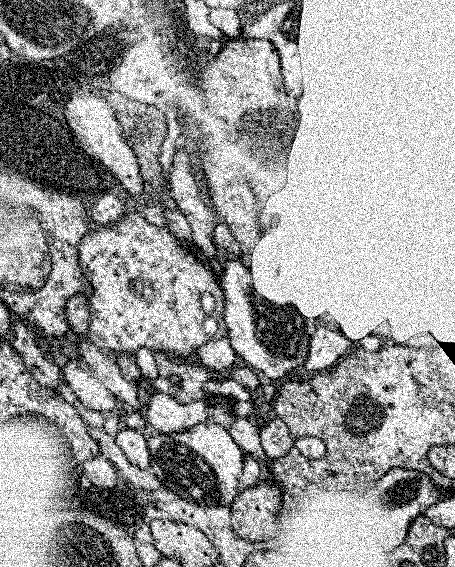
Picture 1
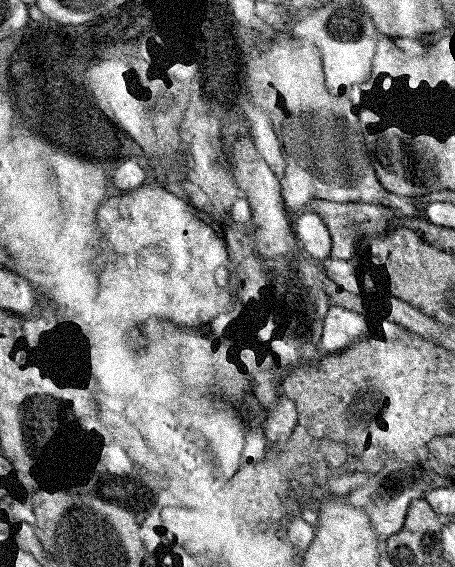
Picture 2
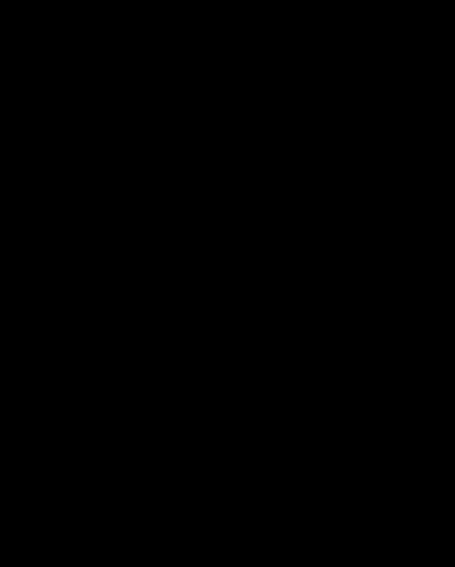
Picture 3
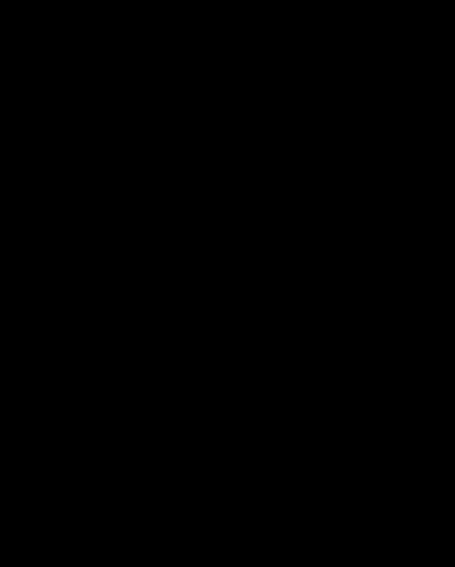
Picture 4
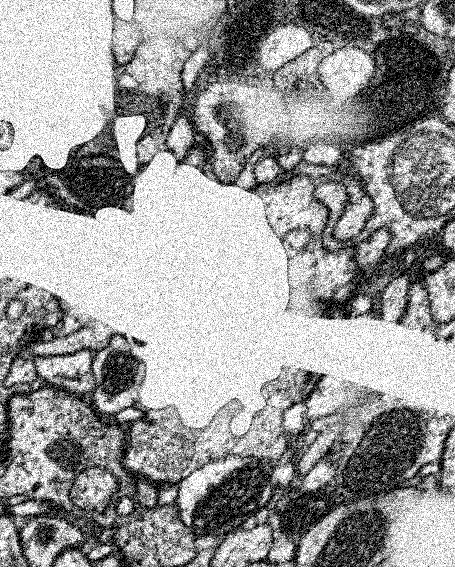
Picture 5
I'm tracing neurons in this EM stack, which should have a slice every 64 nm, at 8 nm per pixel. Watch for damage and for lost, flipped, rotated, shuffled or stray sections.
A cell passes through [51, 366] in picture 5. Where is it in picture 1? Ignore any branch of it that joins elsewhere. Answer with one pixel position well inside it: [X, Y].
[329, 344]

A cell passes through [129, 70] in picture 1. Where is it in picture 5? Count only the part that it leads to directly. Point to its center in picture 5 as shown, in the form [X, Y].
[288, 40]

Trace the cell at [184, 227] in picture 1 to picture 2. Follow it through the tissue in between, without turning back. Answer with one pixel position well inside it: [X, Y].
[199, 199]

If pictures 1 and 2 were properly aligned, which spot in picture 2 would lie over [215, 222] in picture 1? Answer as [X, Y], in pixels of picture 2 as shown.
[235, 196]

